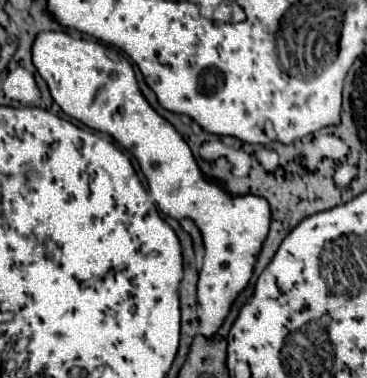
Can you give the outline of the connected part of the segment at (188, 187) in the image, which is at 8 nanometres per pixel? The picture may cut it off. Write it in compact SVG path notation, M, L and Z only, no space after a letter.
M45 31L35 37L33 65L45 79L53 101L69 117L111 135L123 149L135 155L147 179L149 195L165 215L173 219L189 217L201 229L205 257L197 283L197 297L203 309L199 333L209 337L209 333L219 329L231 303L251 279L257 253L271 223L269 203L255 195L229 197L217 181L207 183L203 179L189 145L141 95L133 67L121 51L84 35L73 36L71 31Z

